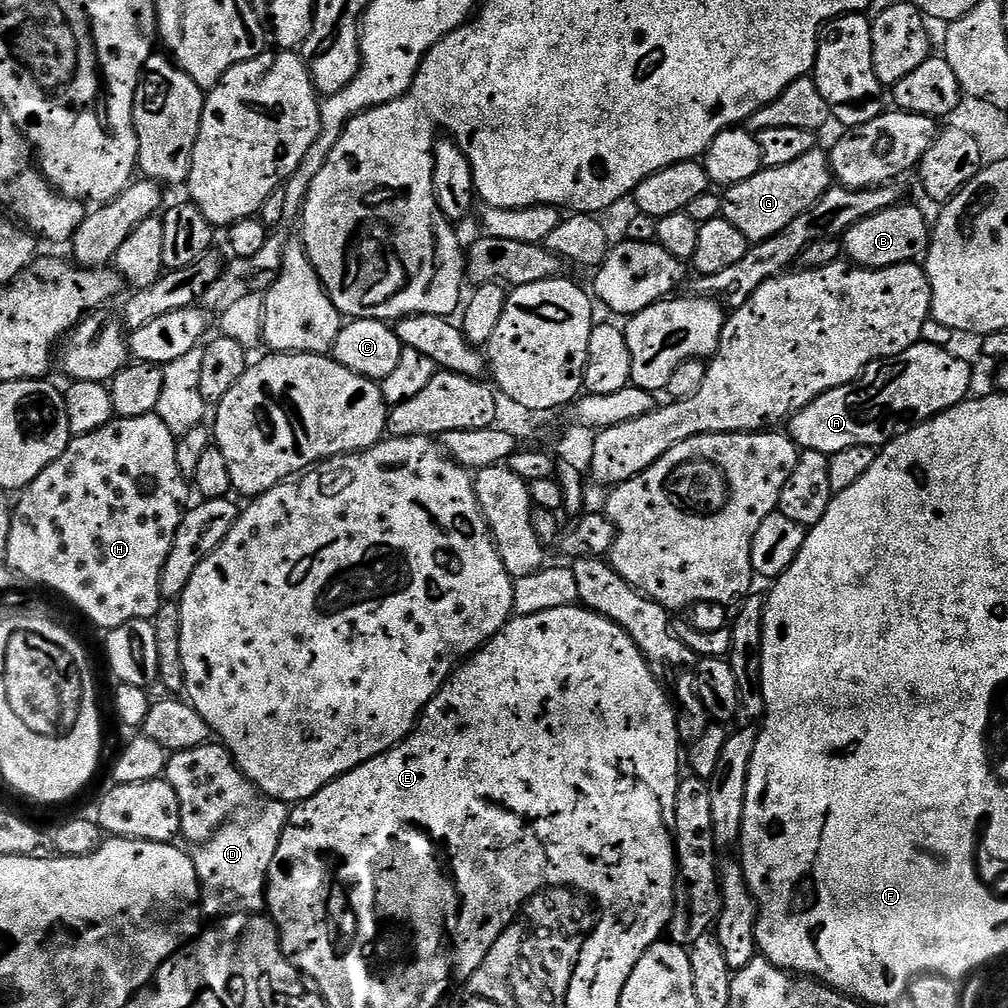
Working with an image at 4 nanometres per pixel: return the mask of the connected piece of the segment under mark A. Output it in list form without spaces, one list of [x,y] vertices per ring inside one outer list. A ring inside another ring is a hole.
[[[917,342],[887,360],[875,360],[874,363],[857,376],[853,384],[838,386],[810,402],[800,412],[795,412],[786,424],[787,435],[796,441],[801,449],[810,452],[831,454],[846,450],[850,446],[870,446],[879,449],[890,443],[895,436],[908,431],[914,424],[923,424],[926,420],[958,406],[969,399],[972,388],[972,368],[960,356],[939,348],[936,344]]]

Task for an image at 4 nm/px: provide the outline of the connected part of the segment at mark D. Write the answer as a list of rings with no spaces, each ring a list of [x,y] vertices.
[[[268,800],[257,816],[241,824],[223,824],[204,844],[195,845],[192,861],[200,883],[199,911],[211,918],[226,916],[250,916],[265,911],[268,899],[268,875],[270,862],[282,838],[282,830],[288,825],[289,805],[283,800]]]

